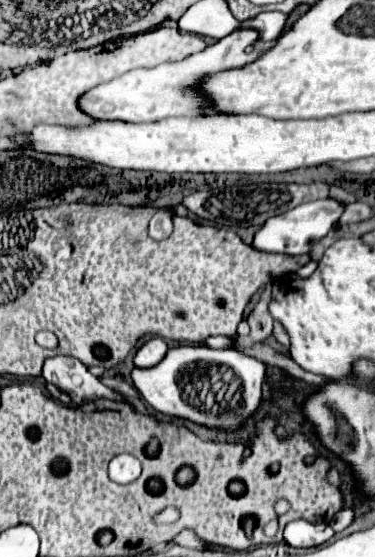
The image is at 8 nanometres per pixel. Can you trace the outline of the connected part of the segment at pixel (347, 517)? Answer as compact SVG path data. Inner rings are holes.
M346 507L346 509L340 509L334 523L330 523L334 527L334 531L344 531L346 527L350 527L356 519L356 507Z

